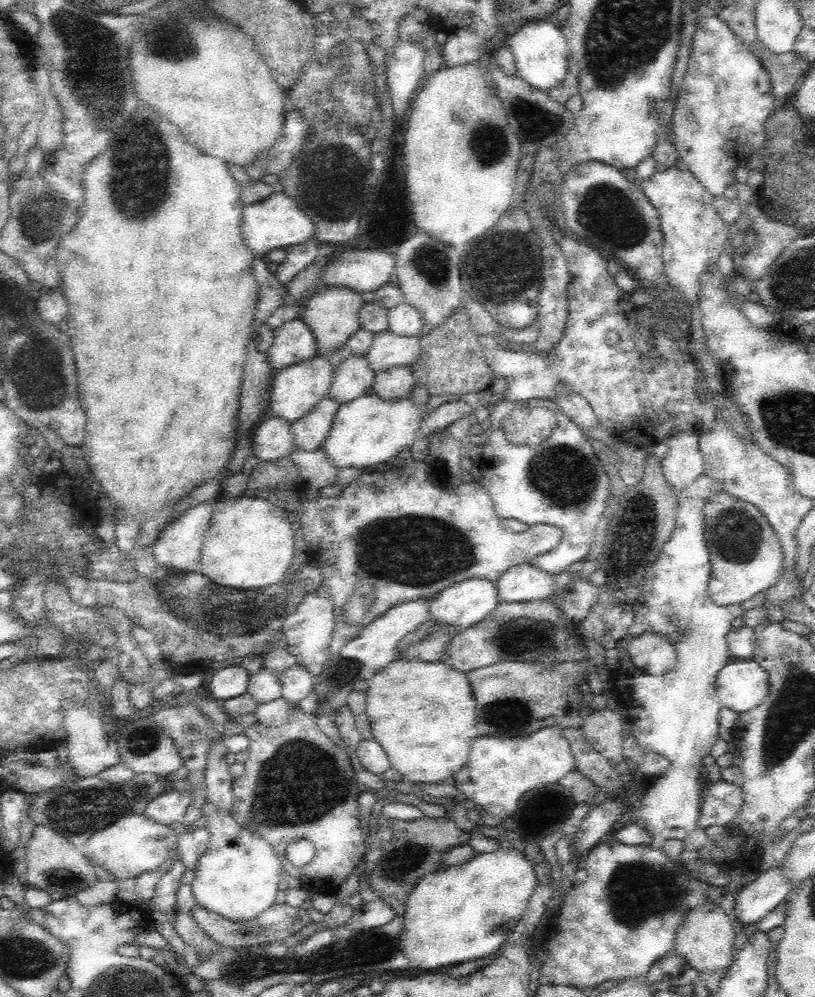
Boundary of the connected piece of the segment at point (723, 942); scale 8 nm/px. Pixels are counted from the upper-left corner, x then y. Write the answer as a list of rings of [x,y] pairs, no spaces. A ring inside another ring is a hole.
[[[707,898],[702,904],[696,904],[684,914],[683,922],[676,932],[673,953],[683,957],[701,976],[724,974],[733,962],[733,943],[737,937],[733,921],[732,915],[726,914],[720,903],[713,903]]]

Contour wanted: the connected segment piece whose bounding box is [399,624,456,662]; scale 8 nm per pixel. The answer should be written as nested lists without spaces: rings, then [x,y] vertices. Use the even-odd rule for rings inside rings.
[[[441,624],[441,629],[424,637],[420,642],[412,644],[399,652],[402,659],[420,659],[424,662],[438,662],[444,650],[455,635],[454,626]]]

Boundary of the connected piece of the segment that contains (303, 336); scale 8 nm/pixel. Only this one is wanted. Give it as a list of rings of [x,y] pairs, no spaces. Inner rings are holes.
[[[301,318],[289,320],[273,329],[273,340],[268,348],[268,363],[272,369],[291,367],[317,355],[316,339]]]

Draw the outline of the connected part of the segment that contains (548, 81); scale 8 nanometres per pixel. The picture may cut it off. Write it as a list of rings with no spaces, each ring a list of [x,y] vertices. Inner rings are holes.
[[[550,22],[526,24],[520,30],[516,30],[504,44],[512,51],[516,75],[536,90],[549,91],[560,85],[568,72],[570,57],[568,40],[558,24],[556,26]]]

